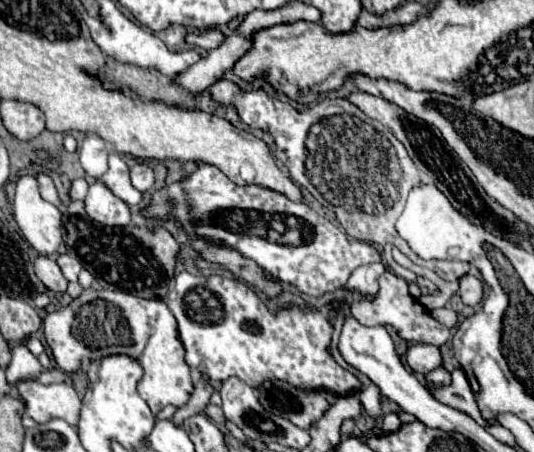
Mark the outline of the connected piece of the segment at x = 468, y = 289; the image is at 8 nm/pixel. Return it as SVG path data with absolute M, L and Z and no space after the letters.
M466 274L460 278L460 298L468 306L478 306L482 300L482 282L474 278L472 274Z

